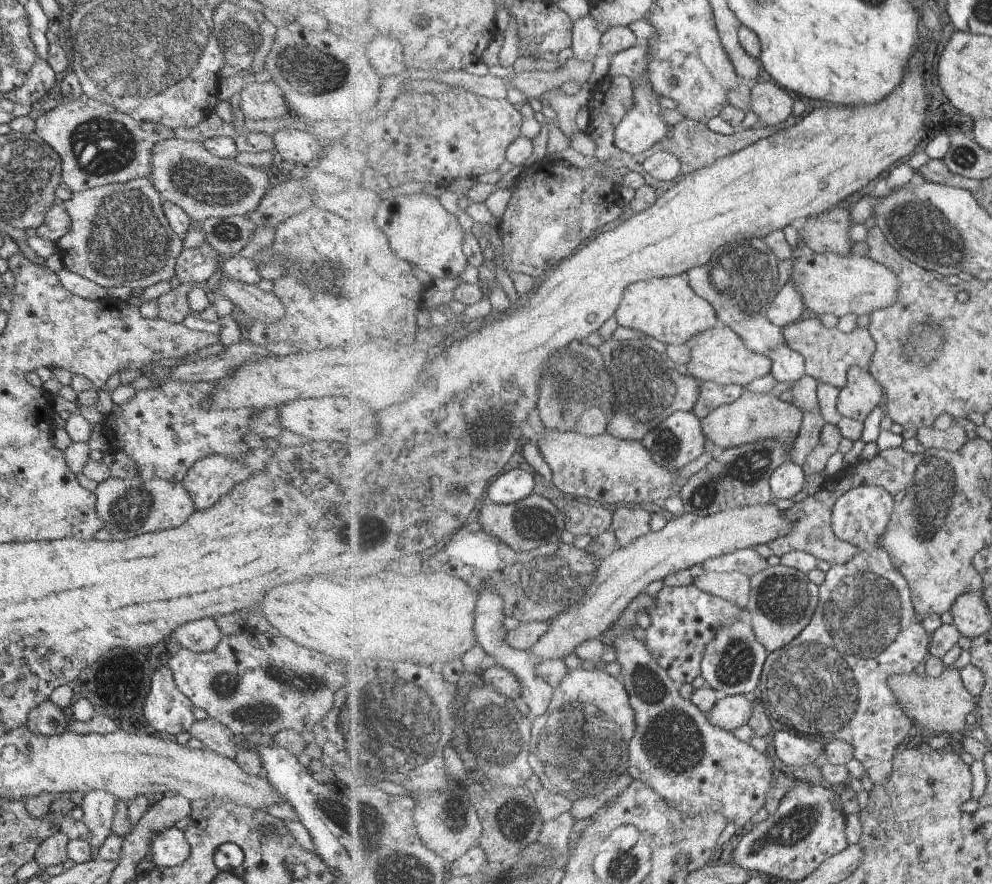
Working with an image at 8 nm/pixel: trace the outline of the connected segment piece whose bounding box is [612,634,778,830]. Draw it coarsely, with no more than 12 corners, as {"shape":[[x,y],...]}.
{"shape":[[632,634],[626,773],[745,830],[778,772],[710,723]]}

